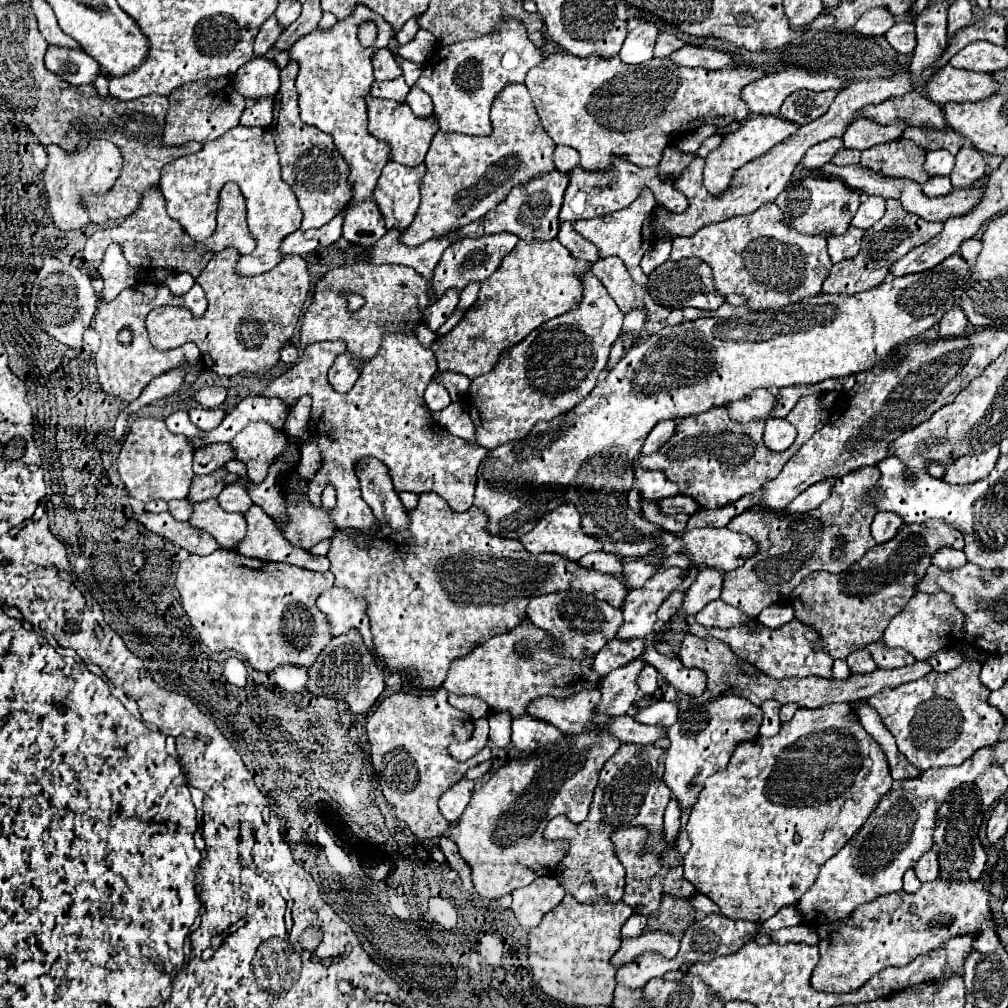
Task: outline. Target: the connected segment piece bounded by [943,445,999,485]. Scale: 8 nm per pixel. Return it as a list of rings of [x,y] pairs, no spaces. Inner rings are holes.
[[[993,445],[991,449],[979,455],[965,455],[957,459],[955,465],[951,465],[951,469],[943,475],[943,479],[959,485],[975,483],[993,471],[995,459],[999,459],[999,445]]]

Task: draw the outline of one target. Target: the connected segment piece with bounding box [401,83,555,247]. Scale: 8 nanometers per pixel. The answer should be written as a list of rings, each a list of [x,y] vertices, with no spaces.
[[[525,83],[507,85],[503,91],[499,91],[491,107],[491,125],[493,125],[493,133],[489,137],[473,137],[473,135],[443,133],[443,131],[435,133],[433,143],[425,157],[427,175],[423,177],[421,183],[421,205],[411,227],[405,233],[401,233],[401,243],[415,247],[425,243],[427,239],[441,237],[451,231],[459,231],[461,227],[481,219],[485,213],[495,209],[513,187],[523,185],[539,175],[555,171],[555,163],[553,163],[555,141],[543,129]]]

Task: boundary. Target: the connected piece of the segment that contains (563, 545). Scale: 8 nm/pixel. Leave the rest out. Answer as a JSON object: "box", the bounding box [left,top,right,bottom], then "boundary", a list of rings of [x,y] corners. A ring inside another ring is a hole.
{"box":[521,503,601,561],"boundary":[[[567,503],[547,513],[539,525],[521,537],[529,553],[561,553],[571,561],[579,561],[591,551],[601,551],[601,541],[581,531],[581,519],[575,505]]]}

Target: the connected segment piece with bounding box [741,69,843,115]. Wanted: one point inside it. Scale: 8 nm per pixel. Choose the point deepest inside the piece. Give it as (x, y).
(764, 97)

